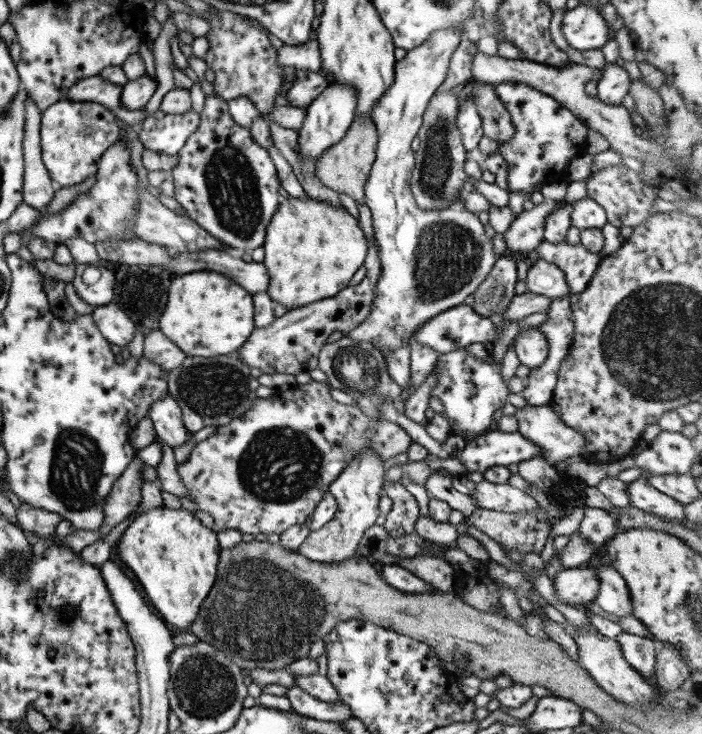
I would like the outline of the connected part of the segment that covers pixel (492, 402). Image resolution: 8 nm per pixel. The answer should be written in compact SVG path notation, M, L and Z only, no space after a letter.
M458 349L439 355L438 383L432 389L434 398L444 405L445 414L451 424L451 434L481 434L489 431L494 412L508 402L508 387L502 377L502 365L494 363L492 356L478 359L466 351Z

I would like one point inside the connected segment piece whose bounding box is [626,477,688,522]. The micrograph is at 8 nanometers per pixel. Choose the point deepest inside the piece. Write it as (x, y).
(642, 495)

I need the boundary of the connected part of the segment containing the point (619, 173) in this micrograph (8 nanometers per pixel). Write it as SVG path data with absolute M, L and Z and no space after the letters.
M614 165L601 168L588 176L586 181L588 197L600 204L607 214L607 223L617 228L636 227L645 224L655 214L653 204L657 199L655 190L646 184L636 171L626 165Z

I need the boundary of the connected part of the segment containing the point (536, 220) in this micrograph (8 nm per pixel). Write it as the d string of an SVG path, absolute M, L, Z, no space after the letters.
M545 199L542 204L538 204L532 210L524 209L504 233L507 254L513 257L526 256L529 251L537 249L543 242L547 214L566 204L565 199Z

